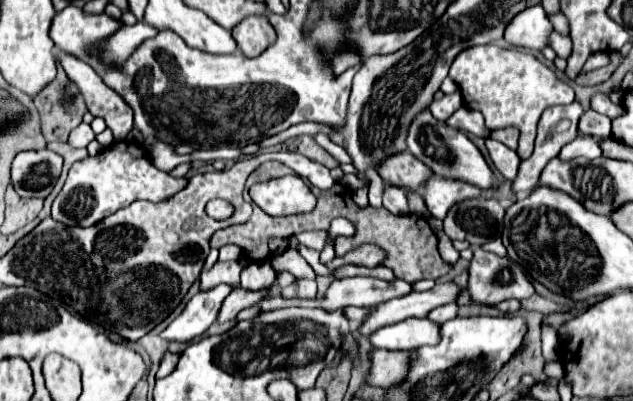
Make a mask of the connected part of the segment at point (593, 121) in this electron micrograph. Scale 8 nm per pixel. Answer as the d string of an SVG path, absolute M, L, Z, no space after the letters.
M588 110L582 114L578 130L582 134L590 134L590 136L608 136L610 134L610 118L604 114L598 114L596 110Z

